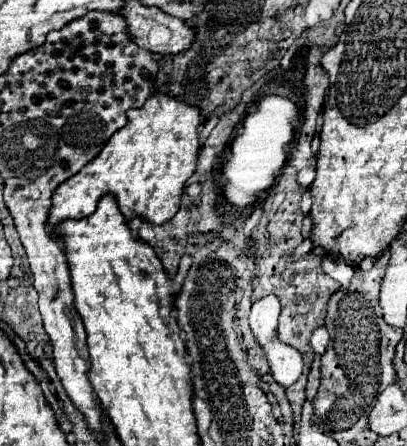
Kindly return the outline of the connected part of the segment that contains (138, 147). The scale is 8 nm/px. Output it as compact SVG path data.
M157 92L143 108L129 110L127 118L127 126L109 138L101 154L53 192L49 208L49 232L53 238L59 238L59 222L93 214L97 202L105 194L115 196L127 222L137 216L153 224L163 224L177 214L183 186L193 176L197 164L201 114L197 108L177 102L165 92Z

